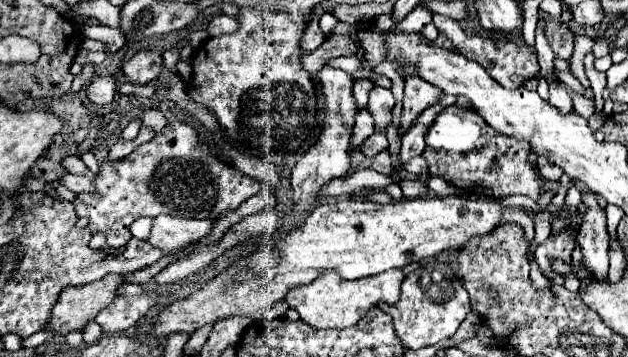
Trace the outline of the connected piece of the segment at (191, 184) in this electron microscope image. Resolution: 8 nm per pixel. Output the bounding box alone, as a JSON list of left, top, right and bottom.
[73,121,261,247]

